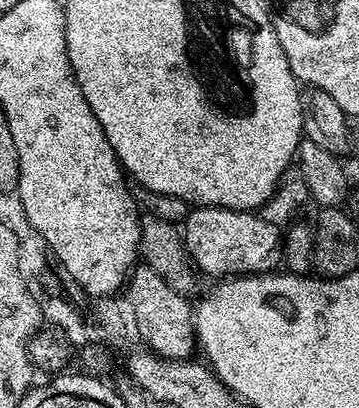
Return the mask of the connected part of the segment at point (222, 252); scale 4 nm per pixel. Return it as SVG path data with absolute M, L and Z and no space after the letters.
M196 206L188 209L181 231L191 261L200 271L203 269L205 273L212 274L215 280L270 271L271 261L274 258L276 261L281 246L280 227L269 224L269 220L250 210Z

